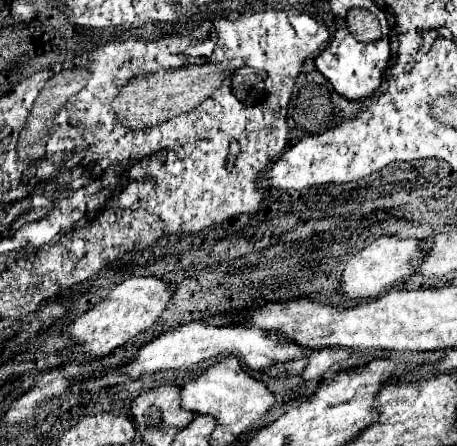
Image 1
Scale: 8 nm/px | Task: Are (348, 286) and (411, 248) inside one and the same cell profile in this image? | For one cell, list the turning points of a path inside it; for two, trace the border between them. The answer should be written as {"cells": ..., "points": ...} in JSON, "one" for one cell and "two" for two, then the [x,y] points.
{"cells":"one","points":[[380,268]]}

